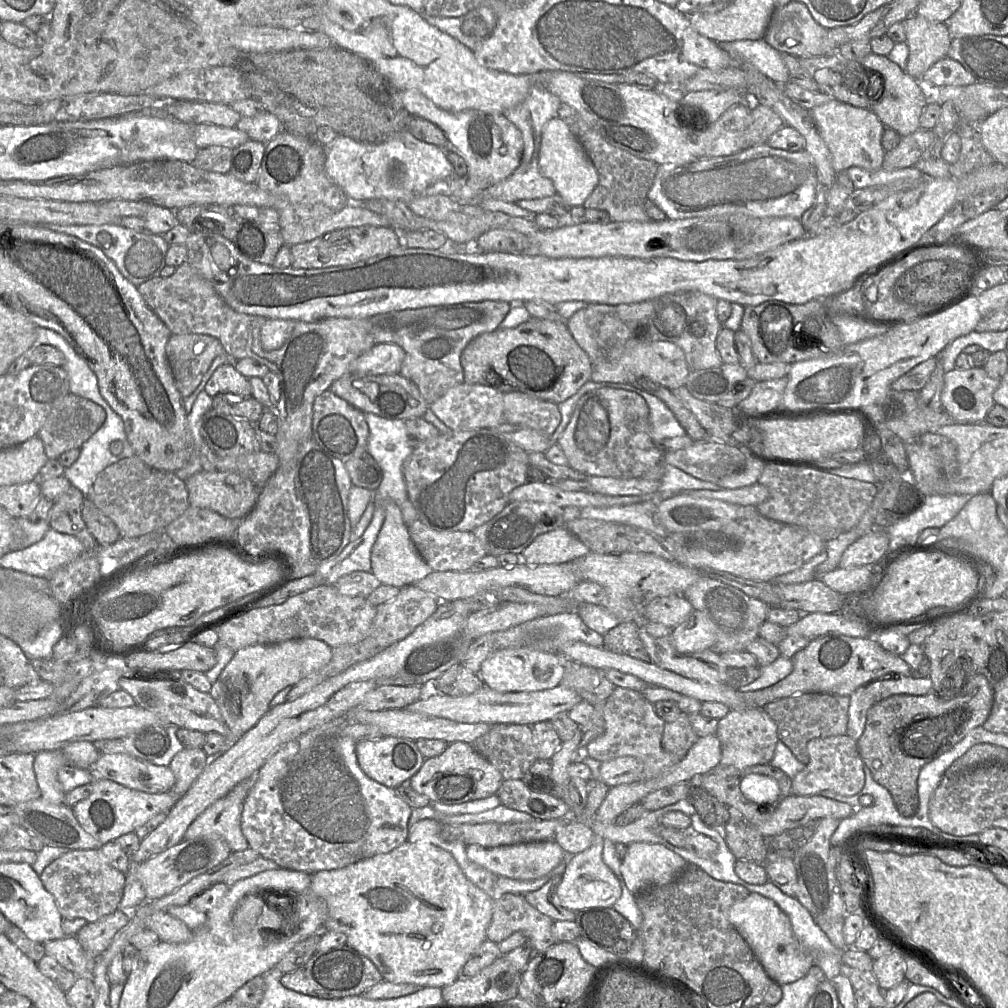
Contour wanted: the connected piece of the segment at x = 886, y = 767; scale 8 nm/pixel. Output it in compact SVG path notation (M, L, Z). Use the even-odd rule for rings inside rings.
M975 674L974 676L970 676L969 680L966 684L966 686L963 684L957 691L950 692L950 691L944 691L946 693L955 693L953 699L951 700L943 700L936 692L932 691L926 695L892 695L884 700L881 700L877 703L875 703L867 712L866 717L866 724L865 729L859 740L857 741L857 746L859 750L859 754L863 760L864 765L870 770L871 775L873 779L883 787L885 787L891 794L893 801L895 803L895 806L898 810L898 812L904 816L904 817L911 817L913 816L918 809L918 792L917 792L917 786L918 786L918 777L920 774L921 769L934 759L938 758L943 753L951 750L958 742L960 742L972 729L982 726L984 722L987 720L988 716L990 715L992 706L993 706L993 698L994 698L994 691L989 684L987 678L982 674Z

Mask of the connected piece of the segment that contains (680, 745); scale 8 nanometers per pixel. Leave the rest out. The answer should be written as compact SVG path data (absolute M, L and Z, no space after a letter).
M681 712L676 720L665 723L662 747L667 752L685 757L698 739L689 721L689 715Z

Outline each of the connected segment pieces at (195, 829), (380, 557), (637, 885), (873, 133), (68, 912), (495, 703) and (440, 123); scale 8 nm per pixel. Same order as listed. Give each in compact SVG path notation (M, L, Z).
M254 774L242 781L203 811L190 824L183 839L217 837L225 840L232 852L249 848L241 829L241 814L256 776Z
M384 501L385 519L371 550L371 572L381 584L398 588L413 585L433 570L424 561L412 542L400 508L393 501Z
M633 842L627 845L620 869L633 895L675 881L687 862L663 844Z
M832 99L813 108L810 115L830 152L831 165L836 175L850 167L859 167L869 172L882 168L885 150L881 138L885 126L870 109Z
M69 850L50 863L39 875L45 889L56 901L63 918L83 918L94 922L118 909L124 893L126 874L110 866L98 850Z
M484 684L475 693L467 696L452 697L437 693L430 697L419 699L406 706L405 709L461 723L485 722L491 725L525 724L532 726L538 722L550 721L558 713L568 712L581 700L582 698L576 691L563 684L542 691L504 693L495 691Z
M418 90L400 91L402 105L411 116L426 119L444 132L450 149L465 159L468 176L486 179L491 185L507 179L518 168L524 148L522 134L504 113L450 112L438 107Z

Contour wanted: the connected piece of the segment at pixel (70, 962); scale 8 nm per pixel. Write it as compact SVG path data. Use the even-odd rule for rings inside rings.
M76 936L49 940L43 943L45 954L53 957L77 977L91 977L96 959L90 958Z

